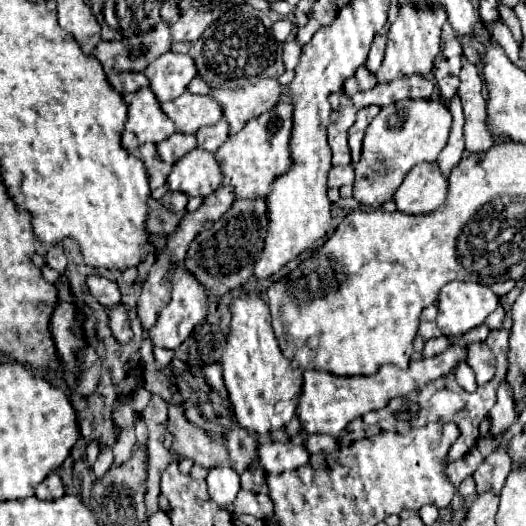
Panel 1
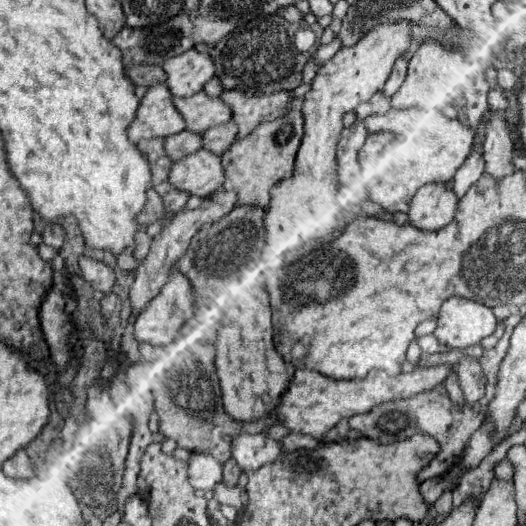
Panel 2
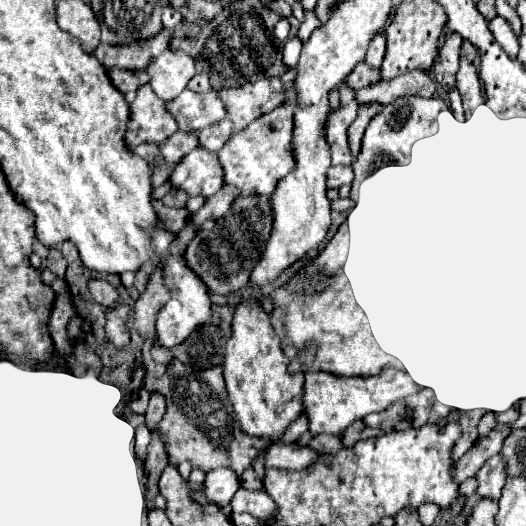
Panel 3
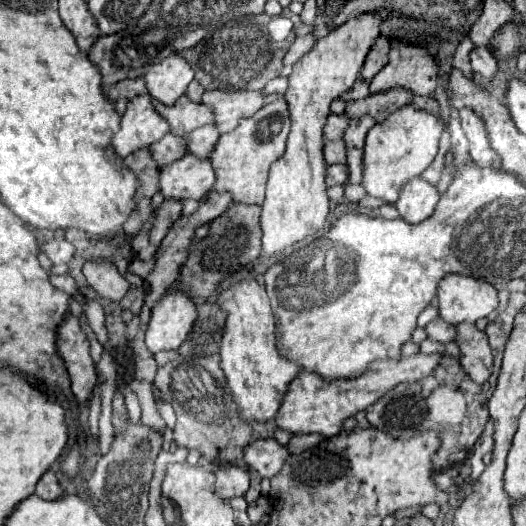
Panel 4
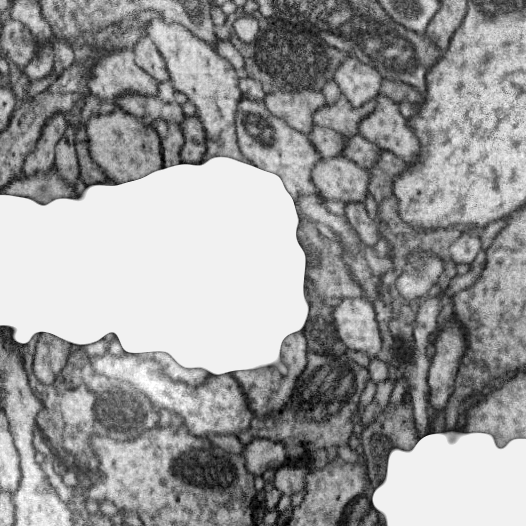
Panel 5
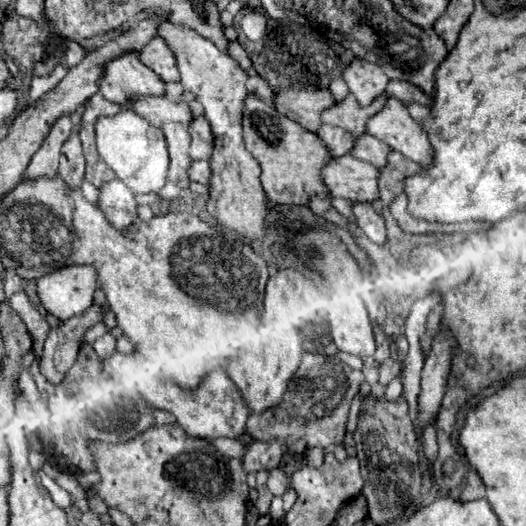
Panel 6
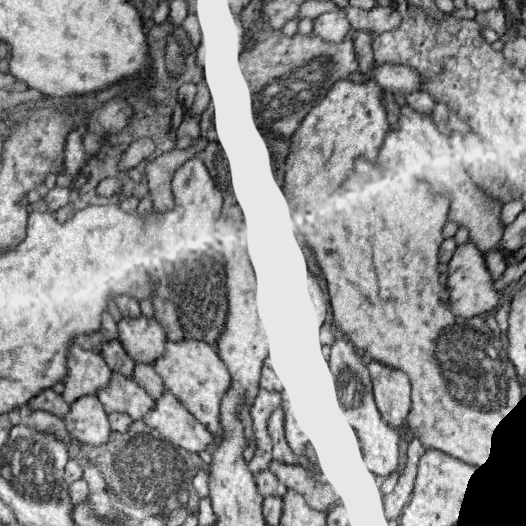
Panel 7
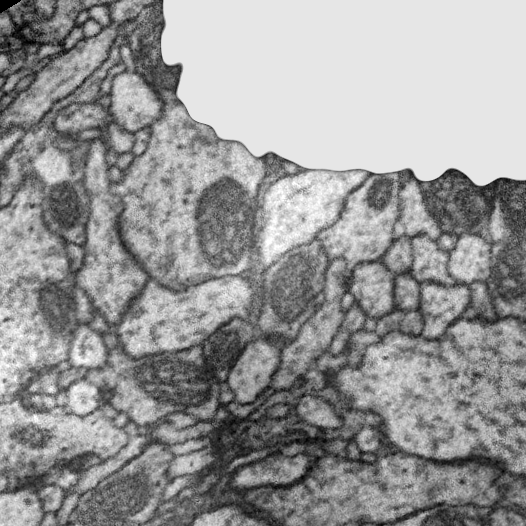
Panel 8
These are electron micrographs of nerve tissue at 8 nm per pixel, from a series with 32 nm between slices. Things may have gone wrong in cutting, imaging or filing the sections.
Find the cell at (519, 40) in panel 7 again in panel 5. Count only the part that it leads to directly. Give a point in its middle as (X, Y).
(101, 523)

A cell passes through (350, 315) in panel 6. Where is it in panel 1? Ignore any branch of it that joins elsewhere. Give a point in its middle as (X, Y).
(189, 306)

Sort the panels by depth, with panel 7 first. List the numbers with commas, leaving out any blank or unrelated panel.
7, 3, 1, 2, 8, 4, 5, 6

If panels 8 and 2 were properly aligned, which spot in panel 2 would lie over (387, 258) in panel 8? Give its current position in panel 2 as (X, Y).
(218, 151)

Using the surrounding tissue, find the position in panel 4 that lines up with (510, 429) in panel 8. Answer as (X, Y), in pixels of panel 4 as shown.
(0, 121)

